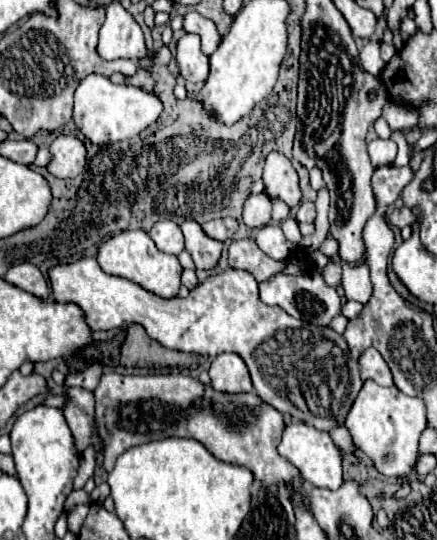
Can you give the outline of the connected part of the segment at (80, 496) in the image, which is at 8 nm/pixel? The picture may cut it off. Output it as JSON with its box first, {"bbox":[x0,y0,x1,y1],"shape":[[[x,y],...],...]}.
{"bbox":[63,490,89,512],"shape":[[[73,490],[73,492],[67,496],[63,510],[69,512],[69,510],[73,510],[77,504],[85,504],[85,502],[89,502],[89,494],[87,494],[85,490]]]}

